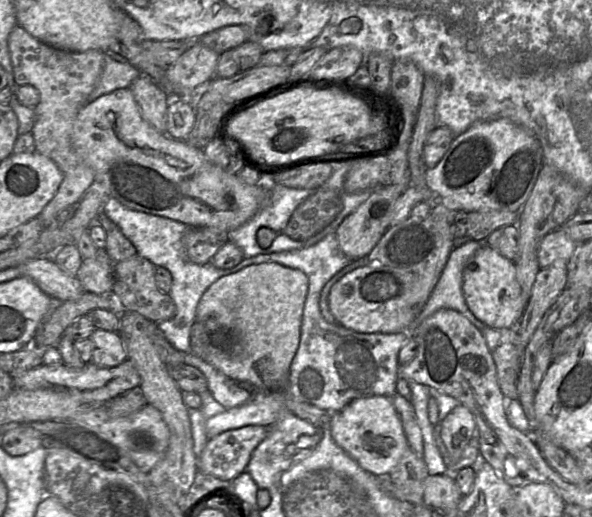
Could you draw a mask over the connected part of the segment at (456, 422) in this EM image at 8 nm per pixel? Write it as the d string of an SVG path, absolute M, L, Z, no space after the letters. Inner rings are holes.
M458 404L440 423L440 435L447 448L452 475L459 470L462 454L476 433L476 420L472 412L464 405Z

